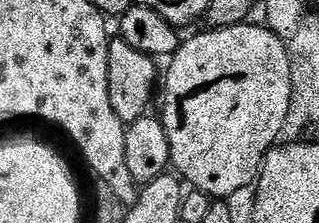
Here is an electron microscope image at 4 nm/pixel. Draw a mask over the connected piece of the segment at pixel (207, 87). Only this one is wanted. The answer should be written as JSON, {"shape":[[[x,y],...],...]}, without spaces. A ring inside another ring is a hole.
{"shape":[[[249,22],[247,24],[239,24],[238,26],[230,26],[229,28],[214,28],[204,30],[201,36],[192,36],[181,43],[180,49],[177,50],[175,56],[171,57],[168,68],[168,85],[163,85],[162,100],[164,96],[164,113],[162,119],[164,129],[170,138],[170,154],[172,155],[171,167],[185,181],[186,179],[192,183],[191,187],[198,192],[204,192],[213,198],[232,198],[228,196],[236,196],[243,193],[250,186],[252,174],[259,164],[260,156],[272,144],[273,137],[279,132],[281,124],[283,124],[284,116],[288,108],[288,100],[292,97],[292,71],[290,70],[290,58],[288,57],[288,46],[285,41],[281,40],[263,23]]]}

